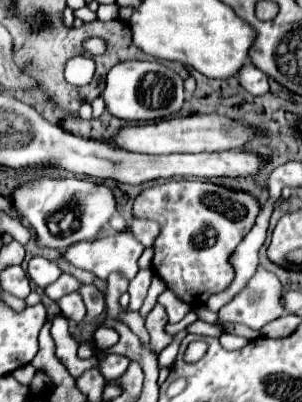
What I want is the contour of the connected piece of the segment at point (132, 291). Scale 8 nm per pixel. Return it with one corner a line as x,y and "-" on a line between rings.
139,269
137,277
129,282
127,290
131,296
129,311
139,311
139,307
145,301
145,295
147,295
147,289
151,285
151,279
153,279
153,271
151,269

